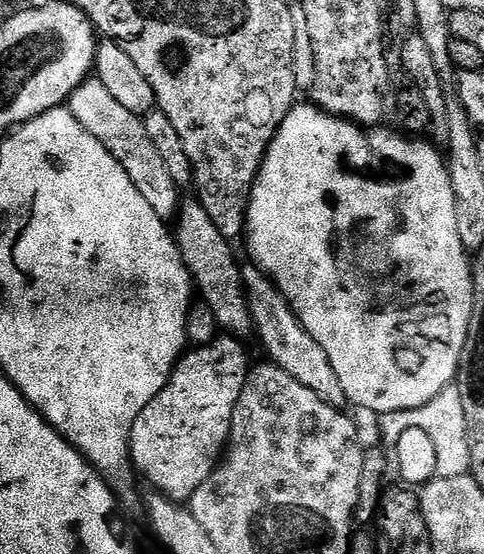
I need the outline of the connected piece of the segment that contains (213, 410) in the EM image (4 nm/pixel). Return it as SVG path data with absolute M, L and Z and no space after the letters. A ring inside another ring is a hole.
M219 337L213 343L187 350L174 367L164 389L136 417L130 434L133 466L146 474L154 489L175 501L188 501L218 466L229 442L232 413L252 360L238 337Z

